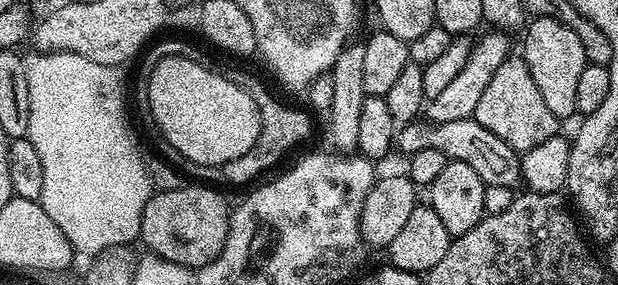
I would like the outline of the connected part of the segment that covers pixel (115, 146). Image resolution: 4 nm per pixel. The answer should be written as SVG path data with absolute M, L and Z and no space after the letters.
M33 52L33 57L27 58L24 70L26 71L26 83L30 87L30 127L28 128L27 139L34 143L38 155L42 158L42 195L39 203L46 211L50 219L66 235L66 239L71 243L73 250L77 254L88 253L95 255L106 251L110 247L119 245L132 245L139 238L140 224L142 223L142 211L146 203L152 198L153 188L151 179L148 178L145 158L140 158L140 149L136 146L136 141L132 138L132 133L128 130L128 113L124 110L124 85L120 82L120 77L115 68L102 63L94 63L82 55L73 53L41 53Z

